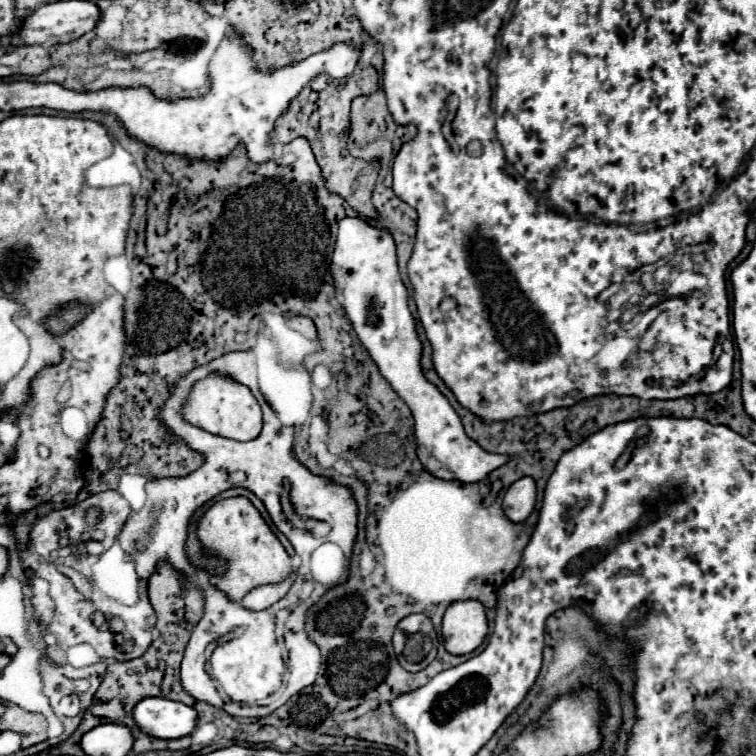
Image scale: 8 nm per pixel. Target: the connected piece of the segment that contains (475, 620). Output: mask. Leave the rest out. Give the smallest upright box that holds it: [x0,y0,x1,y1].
[443,600,487,654]

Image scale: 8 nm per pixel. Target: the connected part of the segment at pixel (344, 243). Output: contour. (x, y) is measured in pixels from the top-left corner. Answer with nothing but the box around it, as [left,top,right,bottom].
[329,216,507,482]

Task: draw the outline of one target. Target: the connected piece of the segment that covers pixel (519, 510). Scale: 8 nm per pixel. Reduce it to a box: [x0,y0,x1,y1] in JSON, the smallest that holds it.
[503,476,537,522]

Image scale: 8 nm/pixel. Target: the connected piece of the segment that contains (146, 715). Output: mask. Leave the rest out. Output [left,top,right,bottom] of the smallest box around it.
[133,698,197,740]

